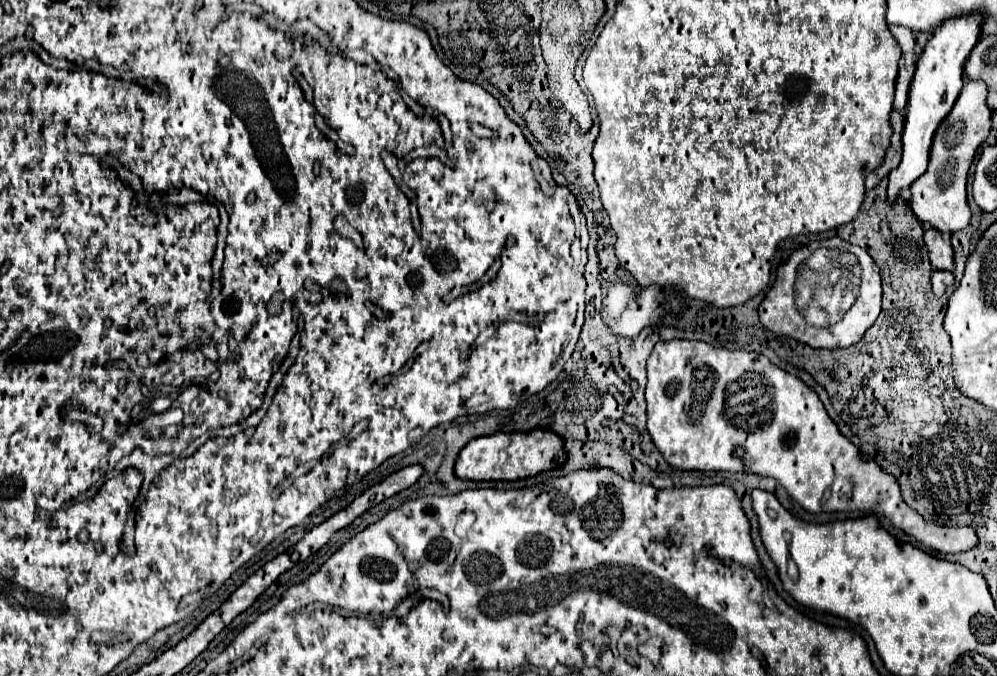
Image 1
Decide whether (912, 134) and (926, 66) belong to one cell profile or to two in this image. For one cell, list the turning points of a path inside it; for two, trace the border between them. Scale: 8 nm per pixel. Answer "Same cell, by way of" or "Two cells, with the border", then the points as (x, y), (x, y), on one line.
Same cell, by way of (917, 100)

